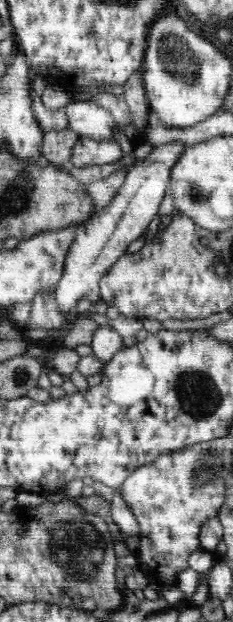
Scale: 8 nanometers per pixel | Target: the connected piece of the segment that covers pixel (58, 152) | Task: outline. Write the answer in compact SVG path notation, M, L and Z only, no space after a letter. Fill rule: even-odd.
M71 127L61 130L44 133L41 152L43 160L51 165L70 168L72 152L80 136Z

